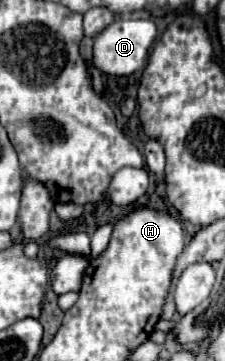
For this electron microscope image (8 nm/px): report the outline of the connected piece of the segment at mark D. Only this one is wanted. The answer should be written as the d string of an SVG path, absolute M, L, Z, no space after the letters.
M115 20L93 40L93 66L109 76L129 76L137 70L143 70L147 64L149 48L157 38L157 26L153 20Z

